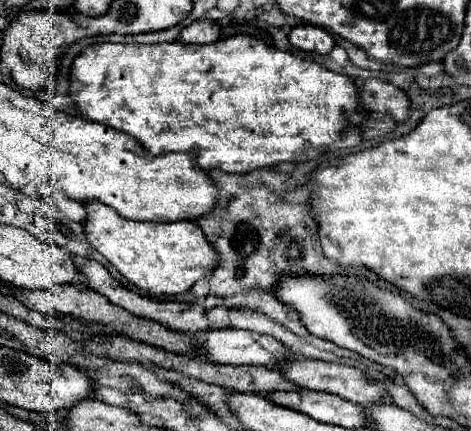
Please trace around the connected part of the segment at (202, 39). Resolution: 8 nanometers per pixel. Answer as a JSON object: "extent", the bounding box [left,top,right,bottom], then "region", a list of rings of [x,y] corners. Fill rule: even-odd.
{"extent":[181,19,219,45],"region":[[[199,19],[193,25],[189,25],[187,29],[183,29],[183,33],[181,33],[183,43],[205,45],[205,43],[213,43],[217,39],[219,39],[219,25],[213,19]]]}

